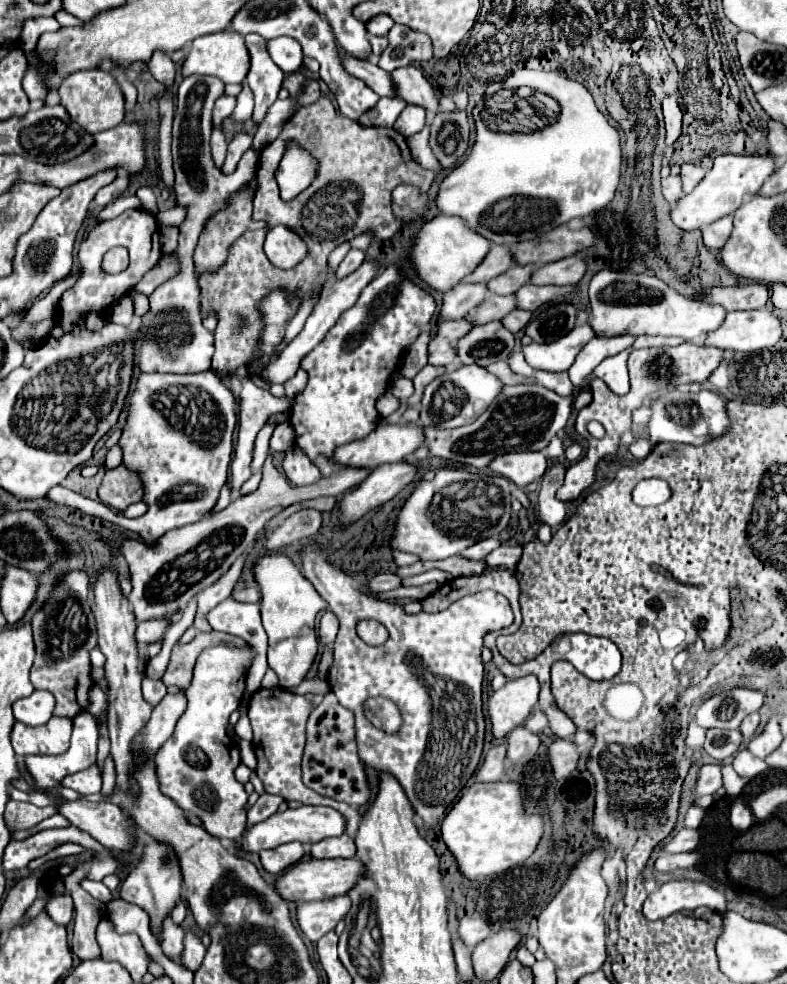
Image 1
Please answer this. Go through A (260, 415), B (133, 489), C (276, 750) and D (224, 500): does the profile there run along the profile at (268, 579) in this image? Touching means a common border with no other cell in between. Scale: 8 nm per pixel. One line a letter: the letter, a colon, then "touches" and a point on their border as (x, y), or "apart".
A: apart
B: apart
C: touches (286, 687)
D: apart

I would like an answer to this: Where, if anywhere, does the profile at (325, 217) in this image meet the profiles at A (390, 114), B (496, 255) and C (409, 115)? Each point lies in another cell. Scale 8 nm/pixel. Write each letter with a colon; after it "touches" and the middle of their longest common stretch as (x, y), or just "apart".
A: touches (373, 126)
B: apart
C: touches (398, 132)

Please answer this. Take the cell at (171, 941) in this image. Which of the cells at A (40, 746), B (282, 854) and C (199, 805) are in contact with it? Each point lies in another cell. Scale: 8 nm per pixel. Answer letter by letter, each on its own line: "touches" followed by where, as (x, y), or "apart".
A: apart
B: apart
C: apart

